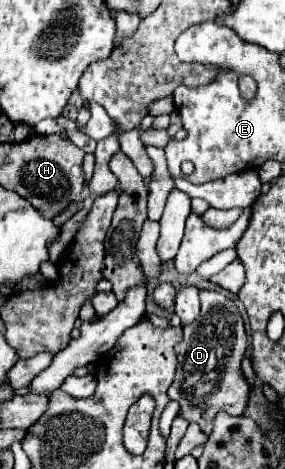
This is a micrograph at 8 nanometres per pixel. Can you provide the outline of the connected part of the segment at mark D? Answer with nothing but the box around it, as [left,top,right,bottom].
[167,285,249,435]

